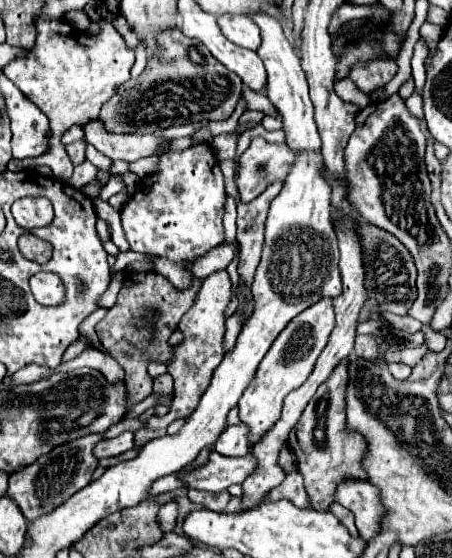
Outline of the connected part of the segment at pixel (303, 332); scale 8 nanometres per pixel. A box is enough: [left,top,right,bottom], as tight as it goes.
[238,298,334,446]

